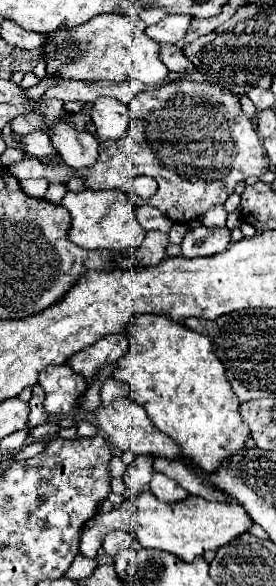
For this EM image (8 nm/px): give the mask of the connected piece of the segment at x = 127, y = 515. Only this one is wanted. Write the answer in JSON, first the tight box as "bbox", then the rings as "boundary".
{"bbox":[80,490,252,562],"boundary":[[[146,490],[130,500],[124,500],[122,506],[116,506],[110,512],[98,512],[94,518],[90,518],[80,532],[80,552],[84,556],[94,558],[108,532],[132,530],[144,548],[166,550],[184,558],[184,562],[190,562],[196,556],[202,556],[206,550],[216,550],[224,546],[226,542],[244,534],[250,526],[252,526],[250,516],[236,502],[222,504],[222,502],[208,502],[200,496],[188,496],[186,500],[168,504],[160,502],[152,492]]]}

